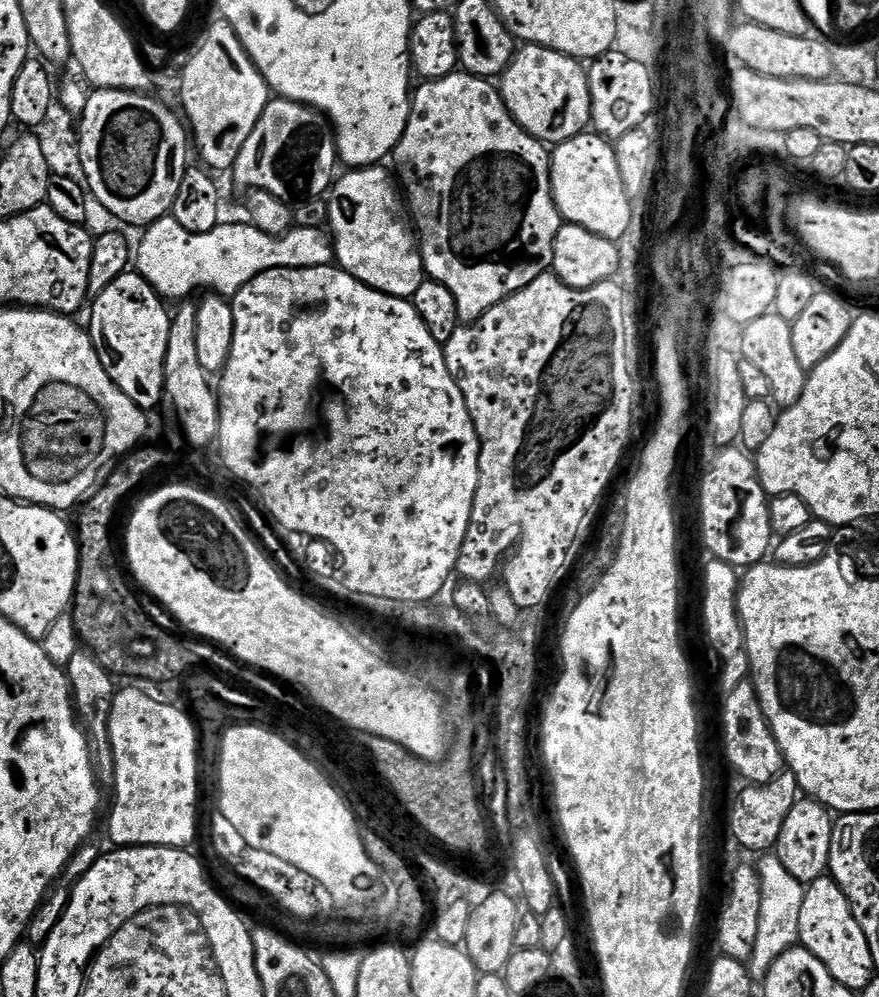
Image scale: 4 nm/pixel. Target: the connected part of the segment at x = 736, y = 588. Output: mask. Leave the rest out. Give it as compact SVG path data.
M712 558L707 561L709 564L704 568L704 632L708 635L708 640L712 643L714 651L720 655L720 664L724 669L720 672L721 689L725 693L734 690L743 680L749 679L748 671L748 651L744 641L744 627L740 624L740 615L738 614L738 594L740 593L741 573L726 562Z

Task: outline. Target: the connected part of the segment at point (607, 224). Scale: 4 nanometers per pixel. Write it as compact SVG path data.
M581 134L566 142L555 145L551 149L552 161L552 193L561 217L567 223L577 224L607 240L620 241L629 229L631 212L634 207L633 197L626 194L626 186L622 186L622 173L618 170L616 149L605 137L599 134Z

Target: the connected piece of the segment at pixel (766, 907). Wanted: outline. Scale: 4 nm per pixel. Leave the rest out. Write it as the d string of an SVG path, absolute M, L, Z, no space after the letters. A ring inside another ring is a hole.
M764 854L759 857L758 871L761 882L761 914L758 919L758 936L754 939L752 956L747 960L748 969L753 981L763 981L768 975L770 966L782 958L790 949L797 947L798 917L802 915L802 898L805 885L801 884L775 854Z

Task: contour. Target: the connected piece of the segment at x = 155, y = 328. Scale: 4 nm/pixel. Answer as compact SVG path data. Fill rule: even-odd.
M135 270L124 272L92 301L92 321L86 324L98 358L110 378L140 408L161 407L164 398L166 342L170 342L172 317L165 301L146 278Z

